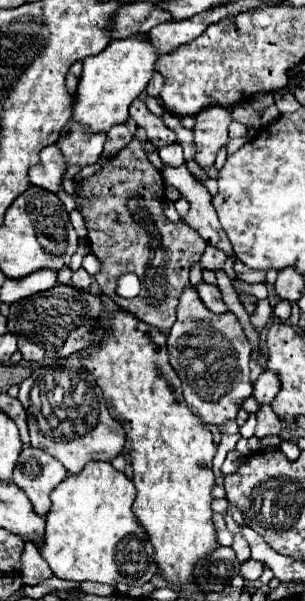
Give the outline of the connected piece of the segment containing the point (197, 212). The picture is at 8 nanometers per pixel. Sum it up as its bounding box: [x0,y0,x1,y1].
[162,164,234,256]

